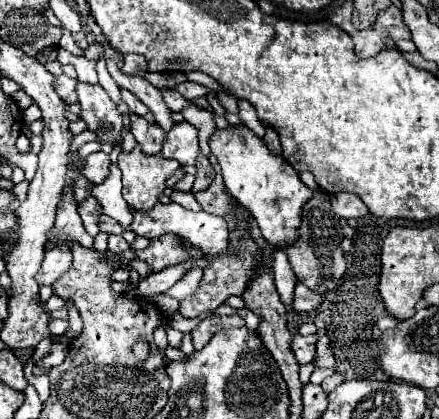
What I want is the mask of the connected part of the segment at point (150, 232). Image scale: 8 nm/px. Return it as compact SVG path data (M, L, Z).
M157 203L151 211L147 213L133 213L133 223L131 223L131 229L135 235L145 235L149 239L155 239L155 237L161 237L165 233L173 233L173 235L181 235L181 237L187 237L194 246L198 247L202 253L205 253L207 257L217 257L219 253L225 252L229 246L228 225L226 221L218 216L206 213L204 211L193 212L183 211L181 205L177 203L169 203L169 205L163 205L163 203Z

